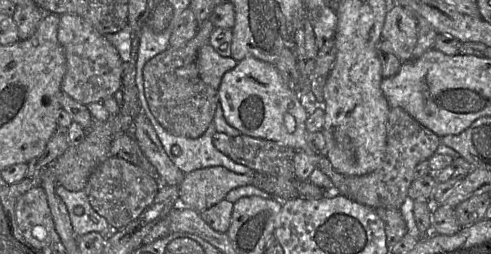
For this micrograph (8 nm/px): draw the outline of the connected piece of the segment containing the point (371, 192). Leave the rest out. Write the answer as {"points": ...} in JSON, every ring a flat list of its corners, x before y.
{"points":[[390,107,387,123,386,154,381,165,372,173,347,177,347,195,354,202,376,208,399,209,408,197,408,190,415,179,416,166,436,153,441,137,420,124,400,107]]}

